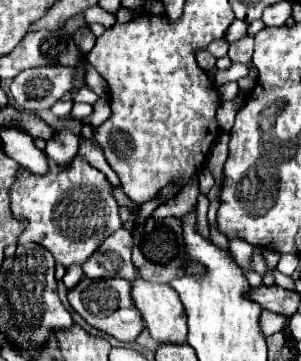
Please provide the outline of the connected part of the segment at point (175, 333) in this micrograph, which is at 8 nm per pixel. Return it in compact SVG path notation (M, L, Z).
M141 278L131 288L133 304L157 342L183 344L187 340L187 320L183 304L169 284L149 284Z

